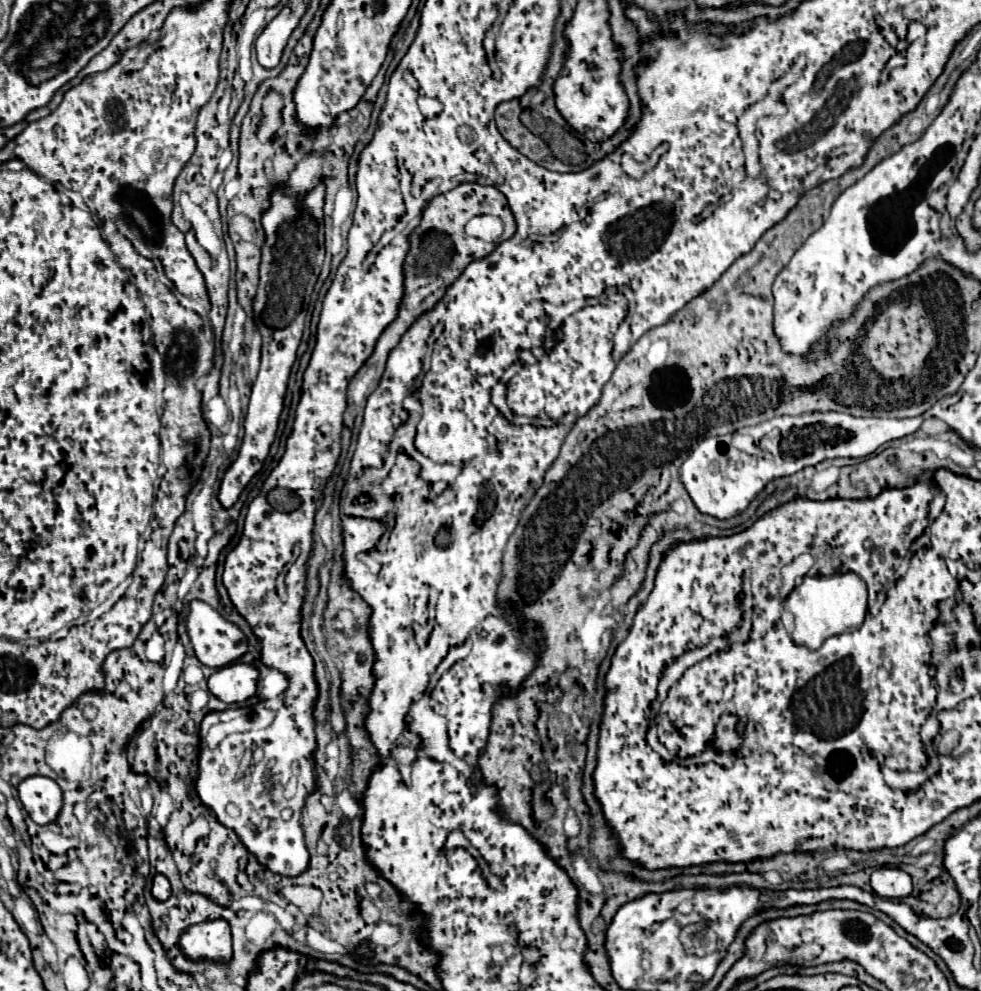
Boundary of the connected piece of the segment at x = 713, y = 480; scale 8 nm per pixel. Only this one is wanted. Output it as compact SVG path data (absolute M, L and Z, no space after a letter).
M949 396L941 398L935 406L931 406L925 414L917 418L855 418L849 414L827 412L827 414L803 414L803 416L777 416L763 424L743 428L739 434L751 436L755 450L749 454L733 446L731 436L705 437L695 442L689 458L681 466L681 480L693 498L695 506L703 514L711 514L715 518L731 518L743 512L749 502L759 494L765 484L777 476L787 476L803 466L815 466L827 458L851 456L865 458L873 454L881 444L913 434L921 422L929 416L939 420L953 420L953 404L957 404L957 396L953 400Z

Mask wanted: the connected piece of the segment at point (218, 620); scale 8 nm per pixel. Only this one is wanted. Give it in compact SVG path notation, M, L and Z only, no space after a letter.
M191 600L189 602L189 612L187 612L187 634L193 644L195 656L201 664L209 668L223 668L237 658L241 658L247 652L247 638L245 634L231 622L227 622L219 612L215 612L209 604L201 600Z

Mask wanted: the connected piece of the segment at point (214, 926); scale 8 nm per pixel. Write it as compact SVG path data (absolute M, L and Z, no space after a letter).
M211 920L189 926L179 936L181 952L189 960L229 962L231 960L231 930L225 920Z

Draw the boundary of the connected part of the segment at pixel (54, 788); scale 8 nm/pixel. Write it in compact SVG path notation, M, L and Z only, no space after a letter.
M29 776L19 786L19 800L29 818L37 824L49 824L59 816L63 806L63 794L55 780L47 776Z

